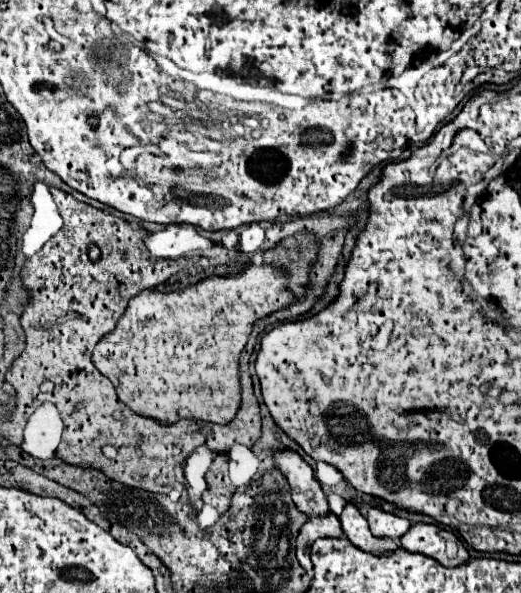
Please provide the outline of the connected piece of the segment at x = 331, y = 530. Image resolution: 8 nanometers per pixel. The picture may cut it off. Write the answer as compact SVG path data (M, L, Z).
M329 513L325 517L309 517L297 535L297 559L303 565L303 569L311 569L309 547L315 539L341 537L341 535L343 535L343 529L341 529L341 523L335 513Z

